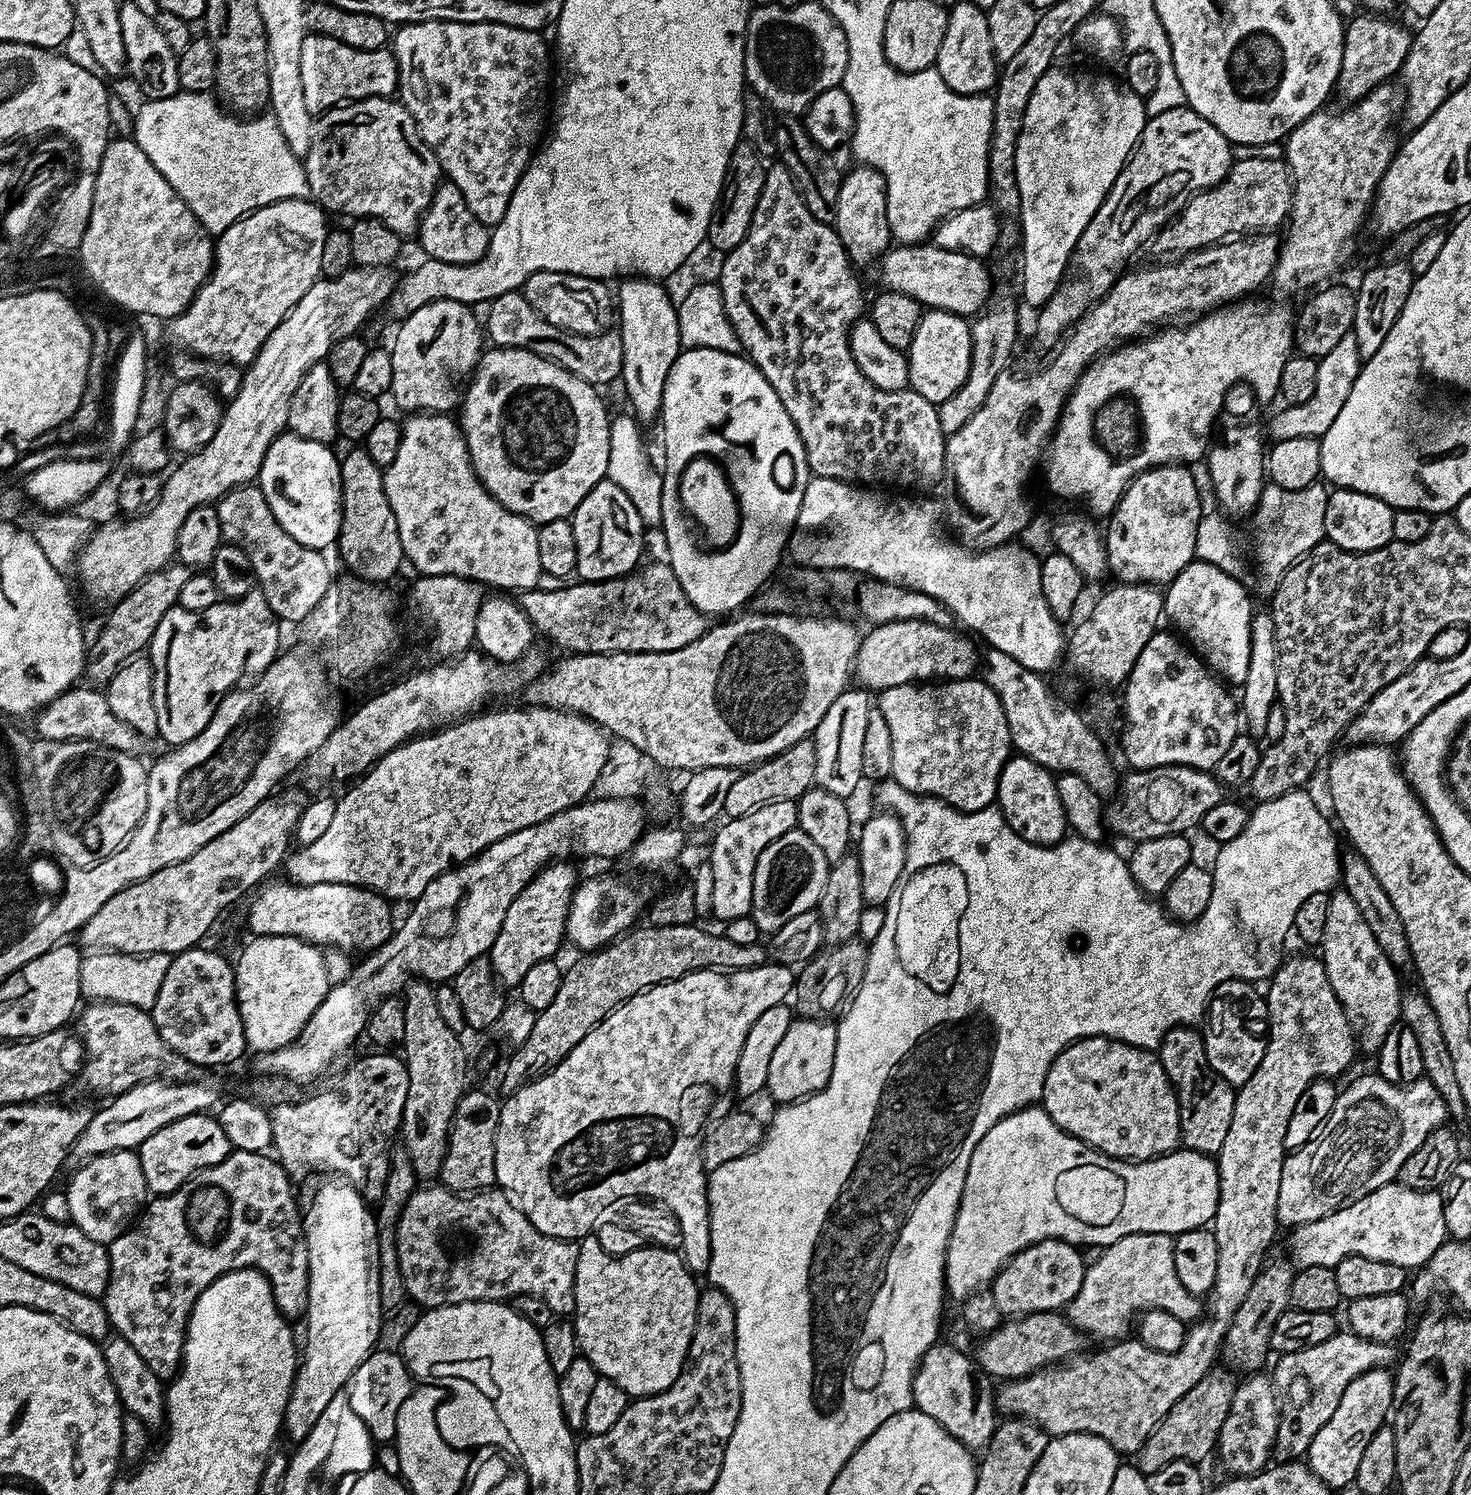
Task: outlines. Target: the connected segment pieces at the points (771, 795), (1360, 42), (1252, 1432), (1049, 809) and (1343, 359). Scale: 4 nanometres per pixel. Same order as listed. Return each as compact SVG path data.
M805 738L794 742L794 746L742 772L738 782L727 791L723 815L731 818L750 814L750 810L758 810L758 806L766 806L766 802L799 801L800 796L809 792L816 784L817 770L818 750L815 739Z
M1357 14L1347 21L1344 29L1342 66L1336 79L1335 91L1342 101L1355 102L1370 94L1380 84L1399 73L1412 45L1413 33L1407 32L1396 20L1384 14Z
M1253 1373L1240 1382L1232 1396L1230 1412L1222 1424L1217 1440L1216 1456L1231 1475L1248 1476L1267 1467L1272 1456L1280 1424L1278 1394L1271 1377Z
M1019 754L1008 757L1006 766L998 778L995 803L1004 816L1004 821L1026 842L1051 846L1065 839L1069 831L1062 802L1058 798L1056 776L1038 762Z
M1351 334L1342 338L1342 342L1338 342L1338 346L1330 350L1330 354L1316 360L1318 382L1314 386L1314 395L1307 402L1281 407L1281 412L1269 422L1268 428L1266 424L1267 435L1273 441L1324 436L1326 430L1330 430L1334 418L1338 418L1338 410L1342 410L1343 404L1346 403L1346 394L1350 394L1350 389L1354 386L1354 378L1358 378L1361 363L1356 339Z

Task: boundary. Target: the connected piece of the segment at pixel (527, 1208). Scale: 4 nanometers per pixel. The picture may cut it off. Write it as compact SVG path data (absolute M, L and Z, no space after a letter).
M769 962L753 968L737 968L735 970L717 970L707 968L686 974L677 980L647 988L642 994L630 998L622 1006L618 1006L606 1017L558 1066L551 1068L544 1076L524 1084L511 1093L500 1105L500 1117L496 1127L496 1153L494 1166L496 1167L496 1184L503 1191L514 1197L515 1203L530 1218L532 1225L542 1234L553 1236L559 1240L579 1241L593 1231L596 1219L608 1207L619 1205L625 1198L655 1198L668 1200L672 1208L676 1208L676 1216L680 1216L680 1224L684 1224L684 1232L678 1237L679 1251L684 1258L684 1265L693 1274L707 1273L712 1257L710 1246L710 1214L708 1213L708 1176L703 1166L701 1156L701 1136L709 1121L720 1121L733 1111L732 1096L736 1083L736 1067L738 1054L742 1054L742 1046L746 1042L746 1034L750 1034L750 1026L758 1022L758 1018L770 1006L785 1003L793 995L796 987L797 973L787 964Z

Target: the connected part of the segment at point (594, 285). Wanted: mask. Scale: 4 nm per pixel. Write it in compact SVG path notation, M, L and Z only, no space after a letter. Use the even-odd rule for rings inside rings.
M535 271L522 289L524 297L548 322L567 332L593 336L607 331L614 322L614 298L606 284L588 276L571 275L564 271Z

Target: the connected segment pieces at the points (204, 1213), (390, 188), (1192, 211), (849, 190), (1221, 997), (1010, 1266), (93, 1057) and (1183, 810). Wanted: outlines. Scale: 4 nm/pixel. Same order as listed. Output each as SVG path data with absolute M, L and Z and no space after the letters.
M229 1151L225 1160L218 1162L213 1168L203 1168L201 1172L195 1172L178 1190L169 1192L166 1196L156 1196L135 1217L132 1225L125 1227L124 1232L118 1238L114 1238L111 1244L107 1245L108 1285L104 1290L102 1303L108 1315L109 1325L114 1329L115 1335L126 1338L126 1342L130 1342L130 1346L134 1346L134 1350L138 1350L138 1354L142 1354L142 1362L146 1362L146 1366L150 1366L150 1370L154 1370L154 1374L158 1374L161 1380L165 1382L171 1381L180 1367L180 1361L184 1354L184 1330L188 1327L188 1315L192 1312L192 1306L198 1298L198 1294L202 1294L202 1290L206 1290L206 1286L210 1286L210 1282L214 1282L222 1274L233 1272L239 1268L257 1268L272 1287L276 1305L285 1318L293 1318L292 1316L303 1317L307 1313L308 1251L304 1241L302 1212L299 1207L296 1209L296 1200L292 1197L291 1183L293 1184L293 1181L288 1173L271 1155L263 1152Z
M368 96L364 100L353 100L328 109L327 112L323 113L315 121L310 150L302 157L302 163L306 170L306 182L308 183L311 199L315 200L321 208L327 210L329 213L345 212L346 215L352 216L351 218L380 220L386 226L390 226L390 230L394 230L394 234L398 234L402 238L408 238L408 236L415 237L419 233L420 220L424 217L425 210L428 209L430 202L434 198L436 187L442 183L442 173L438 158L434 154L432 147L422 138L422 134L414 122L410 110L404 104L401 104L399 99L386 96Z
M1246 158L1245 160L1236 160L1232 165L1232 169L1229 170L1228 176L1222 181L1218 182L1212 188L1207 188L1205 192L1199 192L1197 196L1192 196L1188 199L1188 204L1180 211L1179 216L1172 221L1171 224L1164 225L1154 237L1154 245L1160 252L1176 252L1172 254L1183 254L1186 252L1196 252L1199 248L1207 248L1209 244L1219 244L1229 238L1239 237L1241 234L1255 234L1257 232L1263 232L1265 230L1276 230L1289 219L1289 212L1292 209L1292 192L1293 192L1293 180L1292 175L1288 171L1288 166L1283 159L1271 160L1270 158Z
M855 166L843 173L838 190L838 210L834 227L838 238L844 243L853 265L875 265L880 257L893 247L890 218L886 214L886 178L878 170L867 166Z
M1227 980L1219 984L1206 1005L1206 1019L1202 1024L1206 1058L1216 1073L1234 1086L1250 1082L1250 1074L1258 1070L1262 1054L1268 1045L1268 1002L1261 989L1259 992L1256 988L1259 987L1255 983L1246 980Z
M1043 1240L1017 1256L1001 1268L990 1285L997 1310L1008 1318L1029 1316L1035 1312L1060 1312L1082 1288L1085 1264L1082 1251L1064 1240Z
M92 1002L87 1005L84 1013L81 1011L78 1035L84 1042L84 1066L82 1081L92 1092L101 1092L104 1098L111 1098L119 1092L130 1090L147 1080L170 1080L179 1082L193 1075L194 1065L182 1054L178 1054L158 1034L152 1021L151 1011L129 1004L110 1004L107 1002Z
M1158 766L1150 770L1135 770L1127 773L1129 776L1119 781L1118 791L1111 797L1106 808L1106 824L1120 836L1125 836L1131 842L1149 840L1150 838L1162 838L1170 834L1188 834L1191 828L1200 825L1202 818L1206 818L1214 806L1218 806L1222 799L1222 785L1211 771L1190 766Z

